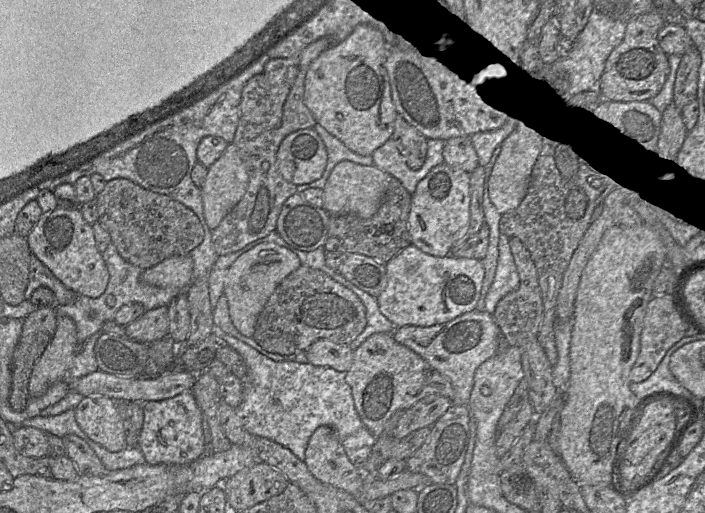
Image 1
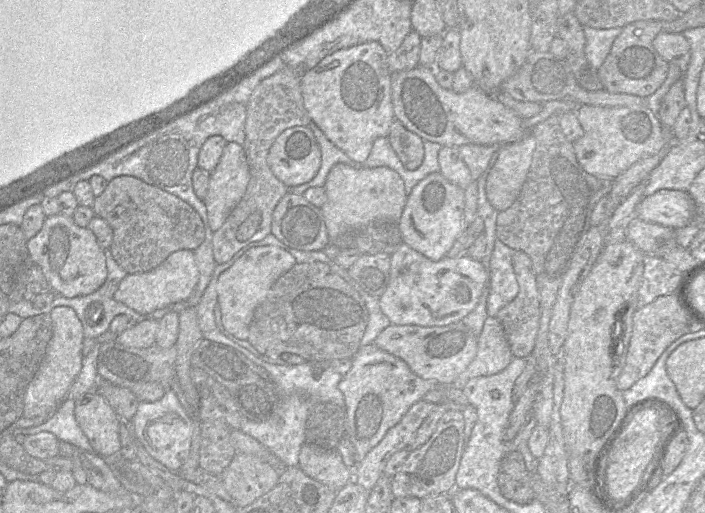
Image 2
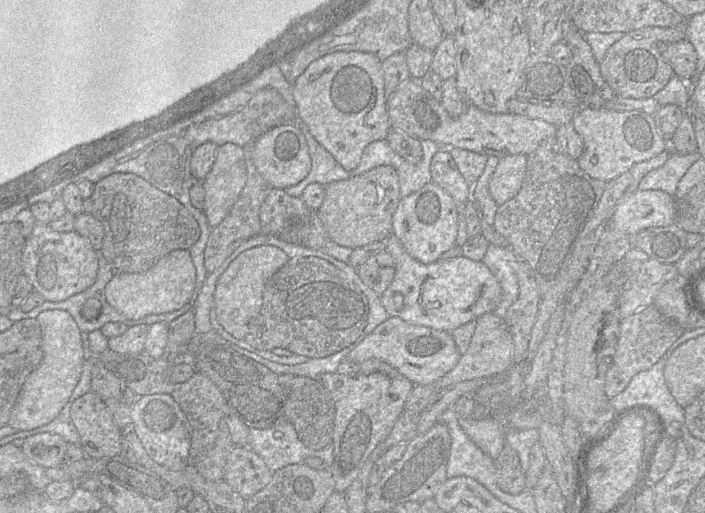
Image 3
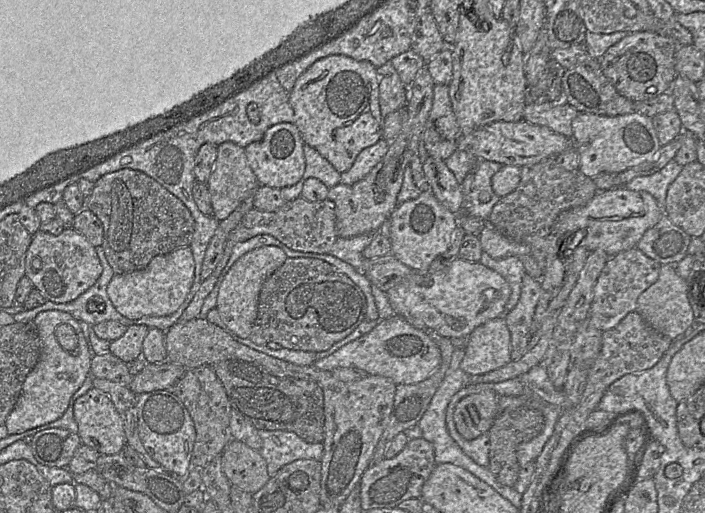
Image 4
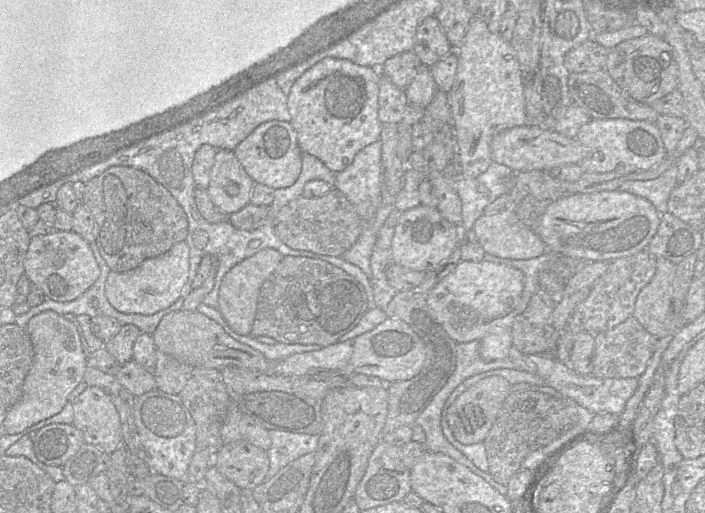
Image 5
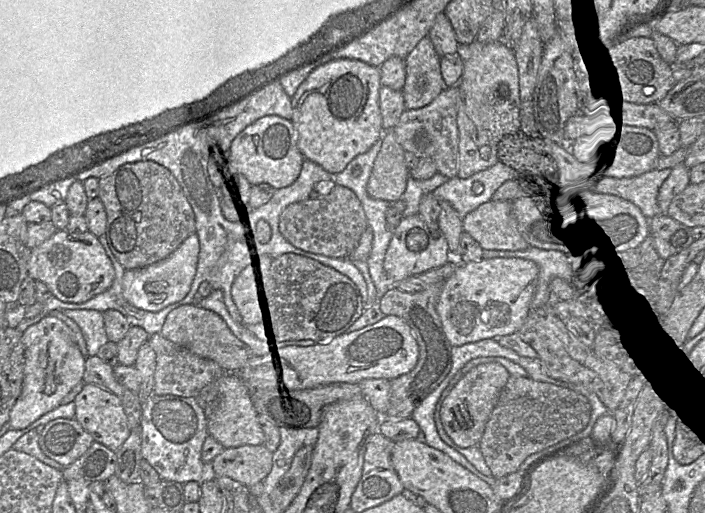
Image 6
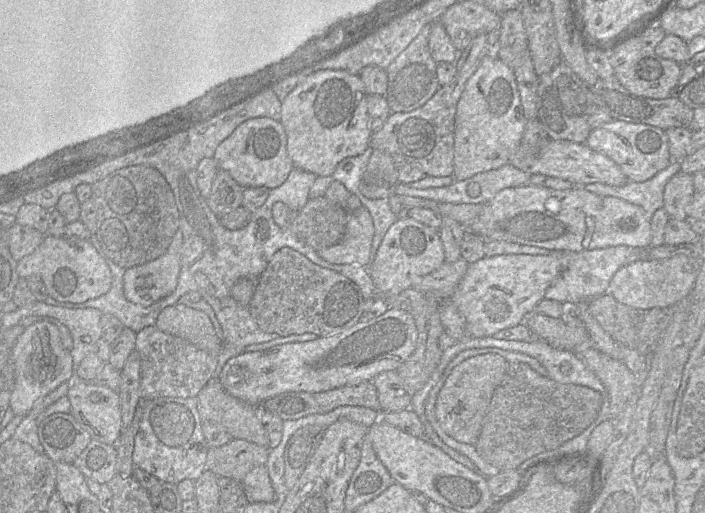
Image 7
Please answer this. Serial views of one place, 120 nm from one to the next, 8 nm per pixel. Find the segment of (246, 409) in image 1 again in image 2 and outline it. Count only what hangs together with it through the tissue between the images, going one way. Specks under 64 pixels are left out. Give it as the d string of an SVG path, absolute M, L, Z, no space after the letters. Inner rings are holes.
M219 329L203 333L203 338L219 342L231 347L236 346L241 352L255 364L262 366L272 376L277 388L277 401L268 416L263 421L252 421L242 416L241 430L258 440L274 453L282 462L284 467L294 467L299 464L299 453L306 443L305 423L311 405L317 401L327 401L344 407L344 395L338 388L338 383L343 375L337 373L330 366L326 366L319 377L315 376L315 367L319 363L305 362L296 365L271 364L261 360L248 349L240 346L227 338Z

